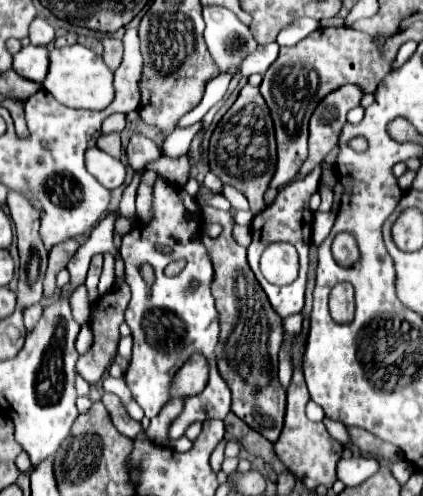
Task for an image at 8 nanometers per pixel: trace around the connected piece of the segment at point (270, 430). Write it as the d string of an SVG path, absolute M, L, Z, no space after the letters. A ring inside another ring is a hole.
M204 208L206 220L220 222L222 234L210 238L202 234L202 242L214 262L212 296L220 318L220 338L216 344L216 362L222 378L232 392L232 412L252 430L260 432L270 442L276 442L284 426L286 390L278 382L278 348L282 342L282 318L270 306L254 272L246 260L246 248L232 238L232 220L228 212Z

